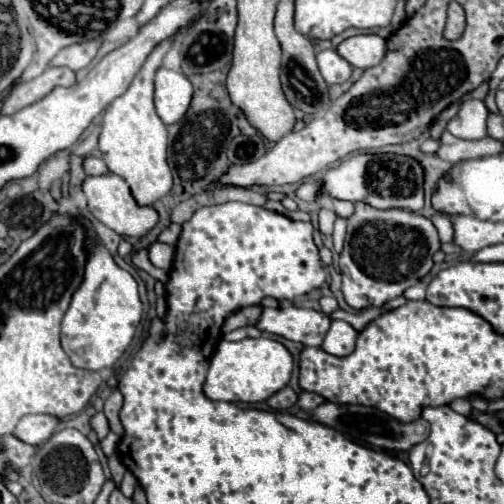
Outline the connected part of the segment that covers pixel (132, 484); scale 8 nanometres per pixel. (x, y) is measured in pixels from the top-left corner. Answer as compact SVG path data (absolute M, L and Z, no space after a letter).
M126 472L124 478L122 478L122 484L120 484L120 492L122 492L126 498L132 498L134 488L136 488L136 478L134 478L132 472Z

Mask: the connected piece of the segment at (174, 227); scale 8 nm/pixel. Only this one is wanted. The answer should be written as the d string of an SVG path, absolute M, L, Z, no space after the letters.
M170 224L166 230L162 230L162 232L160 232L158 242L164 242L164 244L174 246L174 244L176 244L176 240L178 240L178 236L180 236L180 224Z

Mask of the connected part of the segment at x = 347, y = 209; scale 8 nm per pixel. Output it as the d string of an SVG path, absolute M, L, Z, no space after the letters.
M332 198L332 206L334 206L336 214L342 216L342 218L348 218L352 214L352 208L354 208L352 202L348 202L348 200L336 200L336 198Z

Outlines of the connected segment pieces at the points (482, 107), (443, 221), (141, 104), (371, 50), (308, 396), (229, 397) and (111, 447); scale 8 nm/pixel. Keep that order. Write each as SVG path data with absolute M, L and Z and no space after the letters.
M464 100L460 112L448 122L448 132L456 138L464 140L478 140L486 136L486 118L488 108L484 100Z
M436 214L432 218L432 222L436 224L442 242L452 242L454 240L454 226L452 226L452 222L450 222L450 218L446 214Z
M174 38L156 46L156 50L148 56L142 70L132 80L126 94L118 96L104 112L102 118L102 134L98 140L98 148L102 150L102 158L110 172L122 176L138 206L152 206L160 198L164 198L172 188L172 172L166 162L166 126L154 110L154 72L160 68L162 56L170 50Z
M358 34L336 46L336 52L354 68L372 68L380 64L386 52L386 40L378 34Z
M302 392L300 394L300 398L298 398L298 404L300 404L300 408L304 408L304 410L314 410L314 408L318 408L320 404L324 404L326 400L320 396L320 394L314 394L314 392Z
M246 338L240 342L220 340L210 360L204 392L210 400L226 402L262 402L282 390L292 376L292 354L272 338Z
M110 431L106 438L100 442L100 447L107 457L116 453L119 440L120 438L114 432Z

